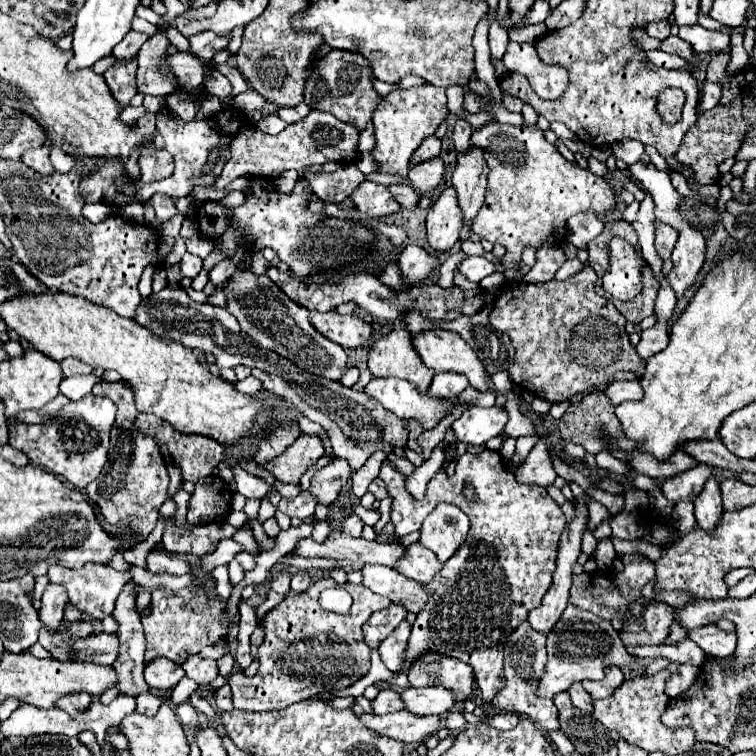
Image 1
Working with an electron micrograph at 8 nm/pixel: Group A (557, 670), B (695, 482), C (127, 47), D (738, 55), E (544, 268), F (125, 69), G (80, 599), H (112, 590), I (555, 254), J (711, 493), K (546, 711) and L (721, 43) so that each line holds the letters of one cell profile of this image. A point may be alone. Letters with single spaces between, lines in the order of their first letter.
A
B
C
D
E I
F
G H
J
K
L

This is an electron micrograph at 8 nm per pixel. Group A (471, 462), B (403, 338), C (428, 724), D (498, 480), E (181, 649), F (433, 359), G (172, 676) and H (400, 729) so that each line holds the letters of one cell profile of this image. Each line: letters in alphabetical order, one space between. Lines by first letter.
A D
B
C H
E
F
G

